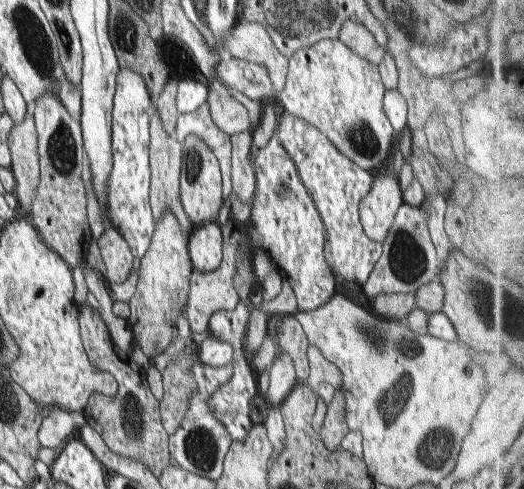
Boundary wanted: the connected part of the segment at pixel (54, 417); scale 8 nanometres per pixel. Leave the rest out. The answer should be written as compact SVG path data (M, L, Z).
M51 407L50 414L44 417L38 431L40 447L60 450L65 444L63 439L75 437L79 427L86 424L82 411L69 411L62 407Z

